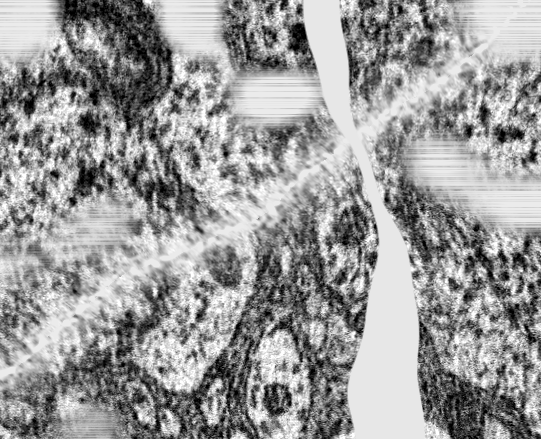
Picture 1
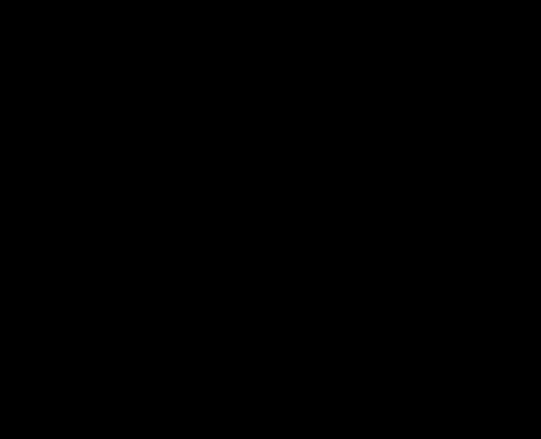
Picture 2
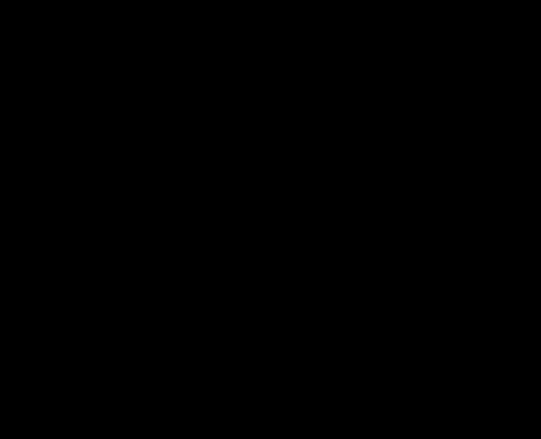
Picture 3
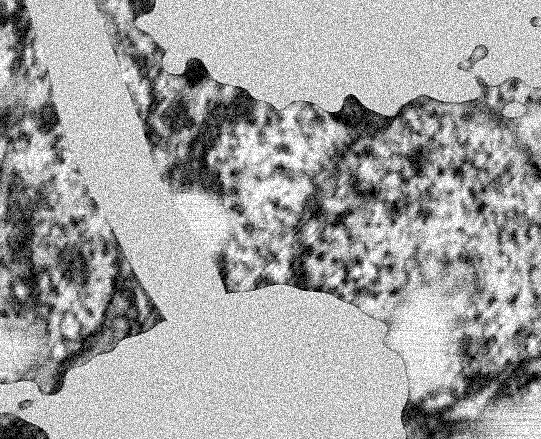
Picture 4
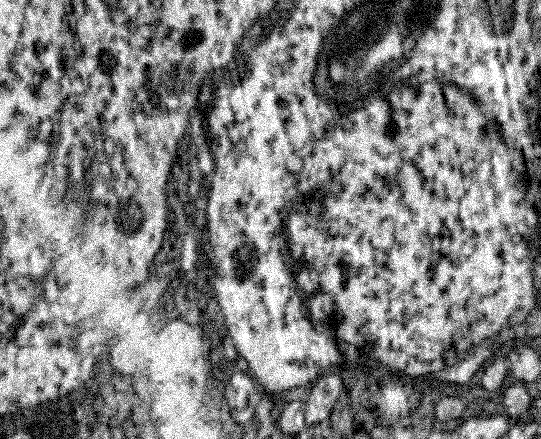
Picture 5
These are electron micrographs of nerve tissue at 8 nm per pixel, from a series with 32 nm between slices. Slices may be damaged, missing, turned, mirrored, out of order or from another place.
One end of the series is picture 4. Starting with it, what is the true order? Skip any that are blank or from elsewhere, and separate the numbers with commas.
4, 5, 1

